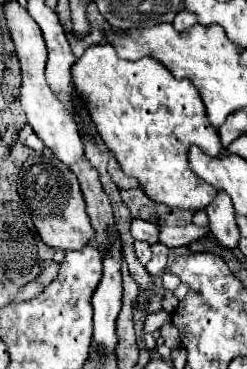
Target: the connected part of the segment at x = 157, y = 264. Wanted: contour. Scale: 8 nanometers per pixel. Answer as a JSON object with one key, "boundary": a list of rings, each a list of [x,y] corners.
{"boundary":[[[154,244],[152,246],[152,260],[146,264],[146,270],[152,276],[156,276],[156,274],[164,272],[166,262],[168,262],[168,248],[166,246],[160,246],[160,244]]]}

